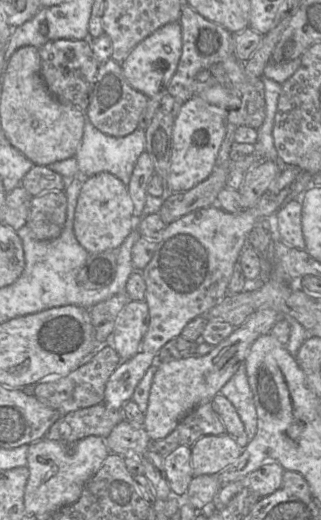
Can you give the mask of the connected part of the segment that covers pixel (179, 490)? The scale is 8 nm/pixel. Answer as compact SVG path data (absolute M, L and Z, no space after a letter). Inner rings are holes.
M179 446L163 457L163 466L172 495L185 499L194 477L191 466L191 447Z

